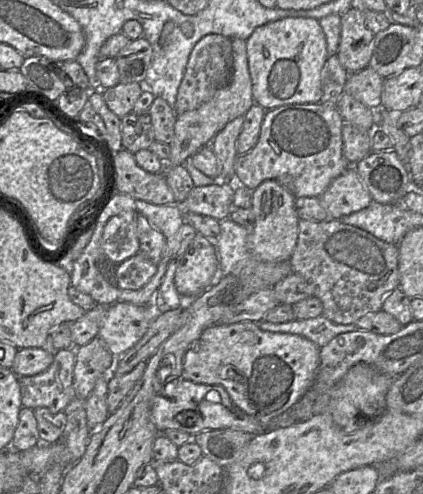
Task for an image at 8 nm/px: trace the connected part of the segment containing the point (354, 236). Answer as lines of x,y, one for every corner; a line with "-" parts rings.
299,219
296,247
289,259
292,273
305,279
312,287
312,296
321,300
322,316
336,324
355,324
362,317
382,310
386,296
399,287
398,245
384,242
367,231
344,224
340,219
314,221

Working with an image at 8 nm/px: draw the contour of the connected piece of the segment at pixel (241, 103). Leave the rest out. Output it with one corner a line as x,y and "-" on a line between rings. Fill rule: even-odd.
230,38
233,53
233,73
230,83
218,90
215,95
197,109
184,112
177,116
175,134
171,143
171,156
167,166
183,165
203,146
210,145
216,134
228,122
244,116
255,103
252,94
252,81
248,68
246,41
240,38

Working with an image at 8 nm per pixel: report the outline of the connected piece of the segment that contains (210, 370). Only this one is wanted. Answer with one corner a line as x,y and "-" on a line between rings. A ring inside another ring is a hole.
241,321
208,327
186,351
182,377
195,383
220,385
243,412
259,419
270,419
289,410
312,387
319,364
320,348
311,340
296,334
264,331
256,322

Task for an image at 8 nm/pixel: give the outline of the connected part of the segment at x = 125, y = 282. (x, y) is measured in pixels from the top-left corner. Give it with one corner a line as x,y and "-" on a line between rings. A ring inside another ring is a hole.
136,253
116,267
116,285
124,290
138,290
148,283
157,271
144,254

